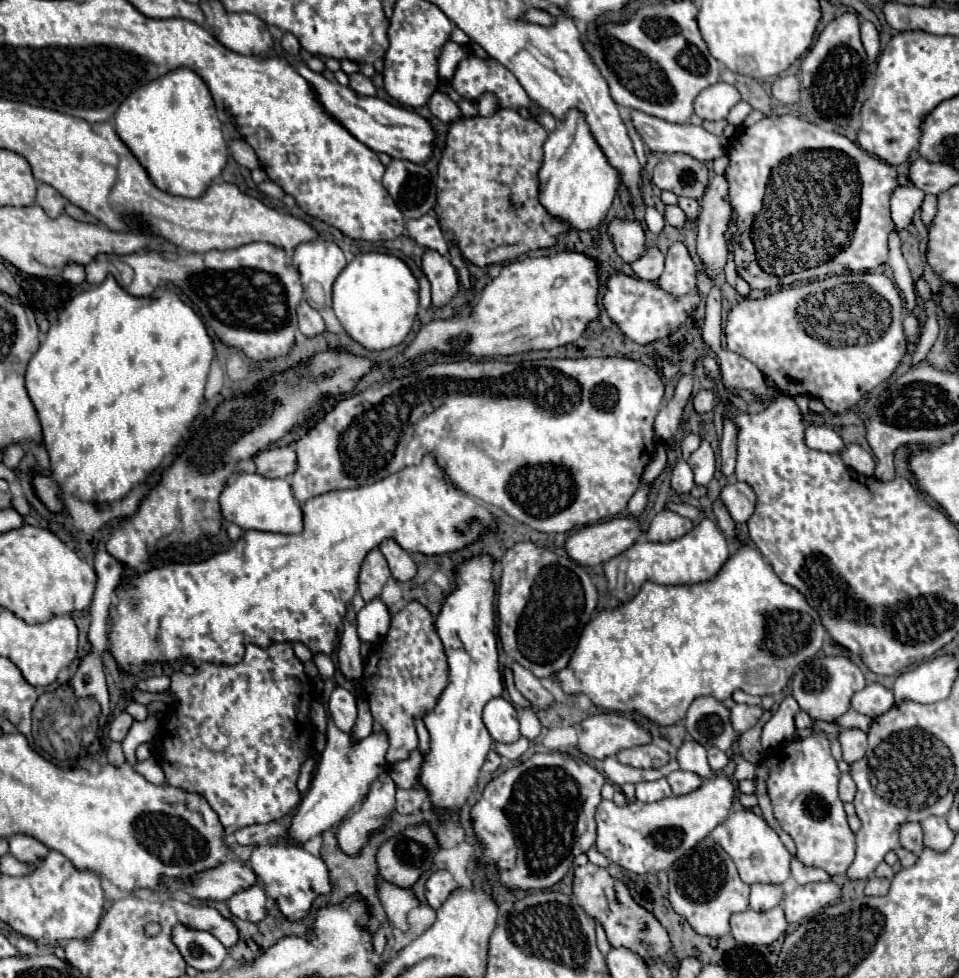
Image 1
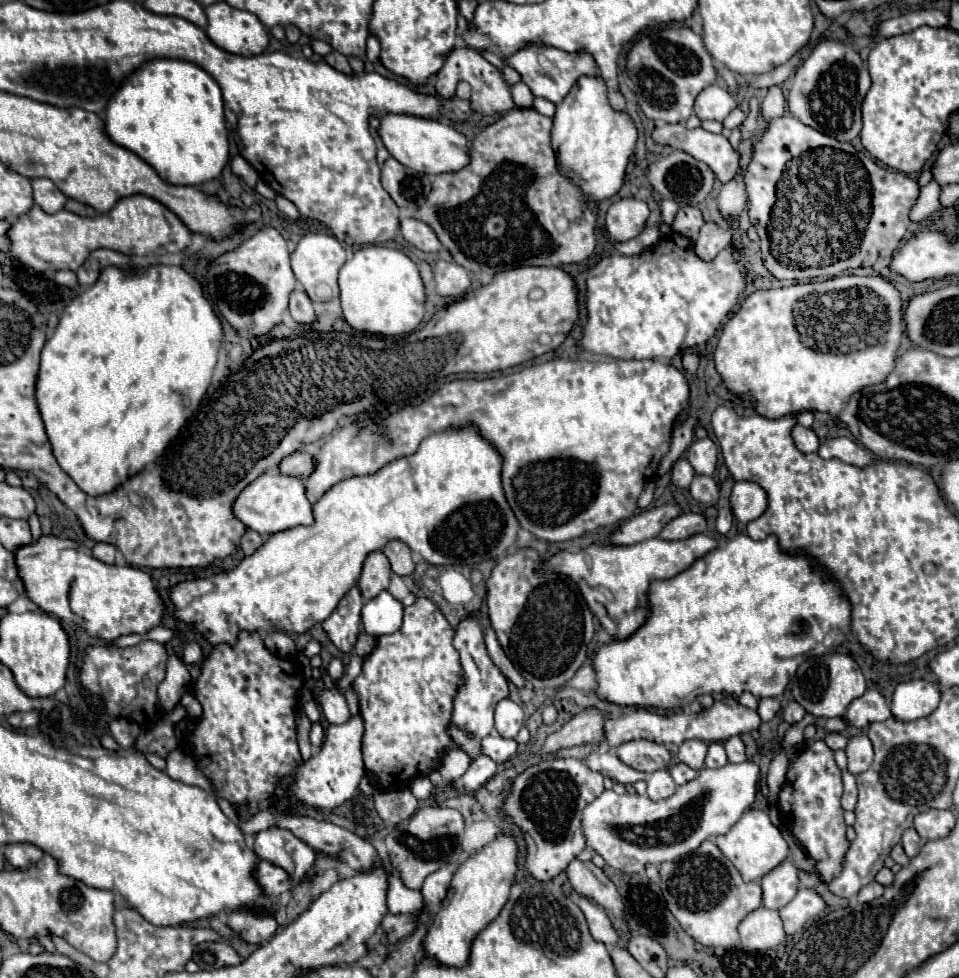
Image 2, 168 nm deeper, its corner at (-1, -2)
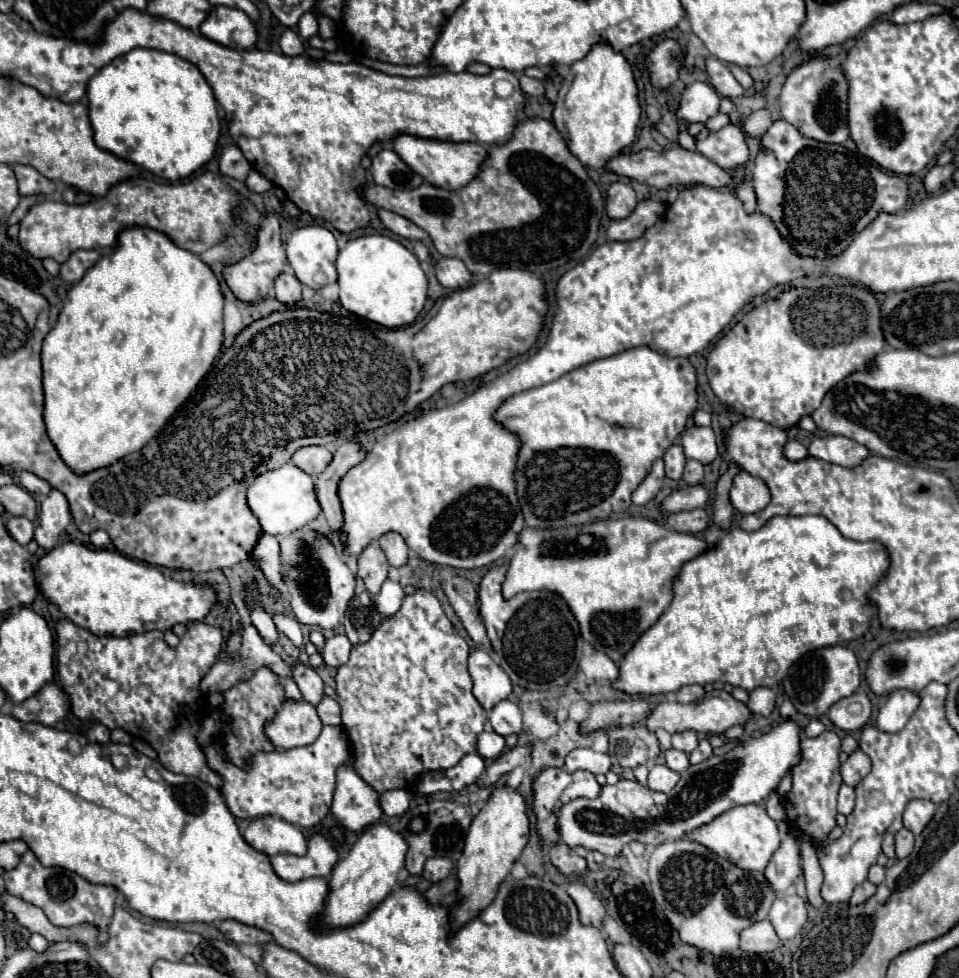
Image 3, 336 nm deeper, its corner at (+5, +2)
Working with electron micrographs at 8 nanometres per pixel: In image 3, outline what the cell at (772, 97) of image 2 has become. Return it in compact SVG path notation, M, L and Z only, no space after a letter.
M758 109L748 117L744 117L742 121L742 129L748 137L762 137L770 125L772 125L772 117L768 109Z

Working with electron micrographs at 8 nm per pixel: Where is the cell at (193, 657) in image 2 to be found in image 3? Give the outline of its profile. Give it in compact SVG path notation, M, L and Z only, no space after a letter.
M62 619L56 623L56 637L58 637L58 679L66 695L70 697L72 703L72 713L78 719L94 719L108 729L124 729L132 737L140 737L146 743L150 743L158 755L168 759L160 759L160 763L172 771L172 773L182 773L190 777L200 777L202 781L210 783L212 787L220 789L222 779L206 765L204 753L196 743L196 731L192 727L186 727L184 723L190 717L200 717L192 715L198 711L200 703L200 693L198 693L198 683L202 675L214 665L218 659L224 637L220 629L210 627L206 623L192 623L182 637L176 649L170 649L164 641L162 631L146 631L146 633L136 633L128 637L96 637L86 629L80 629L68 619Z

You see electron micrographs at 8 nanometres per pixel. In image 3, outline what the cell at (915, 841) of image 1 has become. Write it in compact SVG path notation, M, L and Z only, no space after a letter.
M900 829L896 833L896 855L898 855L898 859L908 857L912 853L912 847L914 847L914 835L908 829Z

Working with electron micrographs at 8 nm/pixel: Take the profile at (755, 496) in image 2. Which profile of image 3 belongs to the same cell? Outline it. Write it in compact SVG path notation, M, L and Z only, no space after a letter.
M740 471L734 477L732 489L730 489L730 503L742 515L762 511L768 505L768 501L770 501L770 493L762 479L752 477L746 471Z

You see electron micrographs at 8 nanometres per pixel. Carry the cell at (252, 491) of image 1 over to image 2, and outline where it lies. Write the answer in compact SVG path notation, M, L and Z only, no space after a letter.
M264 473L252 481L234 503L236 517L248 527L258 531L262 537L292 529L296 525L312 525L312 503L304 495L304 483L292 475L284 473Z

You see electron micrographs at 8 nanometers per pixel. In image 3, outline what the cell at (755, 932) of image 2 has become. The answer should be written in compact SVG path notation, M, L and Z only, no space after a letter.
M762 919L740 933L740 947L748 953L768 953L778 945L778 935L770 919Z

